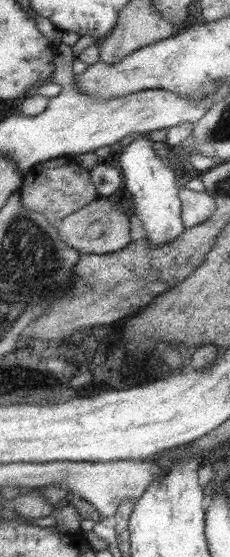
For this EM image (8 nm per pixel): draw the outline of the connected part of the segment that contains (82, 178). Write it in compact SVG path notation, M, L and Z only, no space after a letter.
M69 156L54 158L34 166L23 176L20 192L23 207L46 216L50 225L57 229L64 217L87 207L100 197L91 179L90 170L80 167Z

